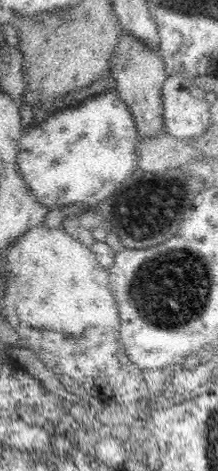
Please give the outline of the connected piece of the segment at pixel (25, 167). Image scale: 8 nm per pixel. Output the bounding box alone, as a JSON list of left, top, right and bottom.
[19,90,143,213]

